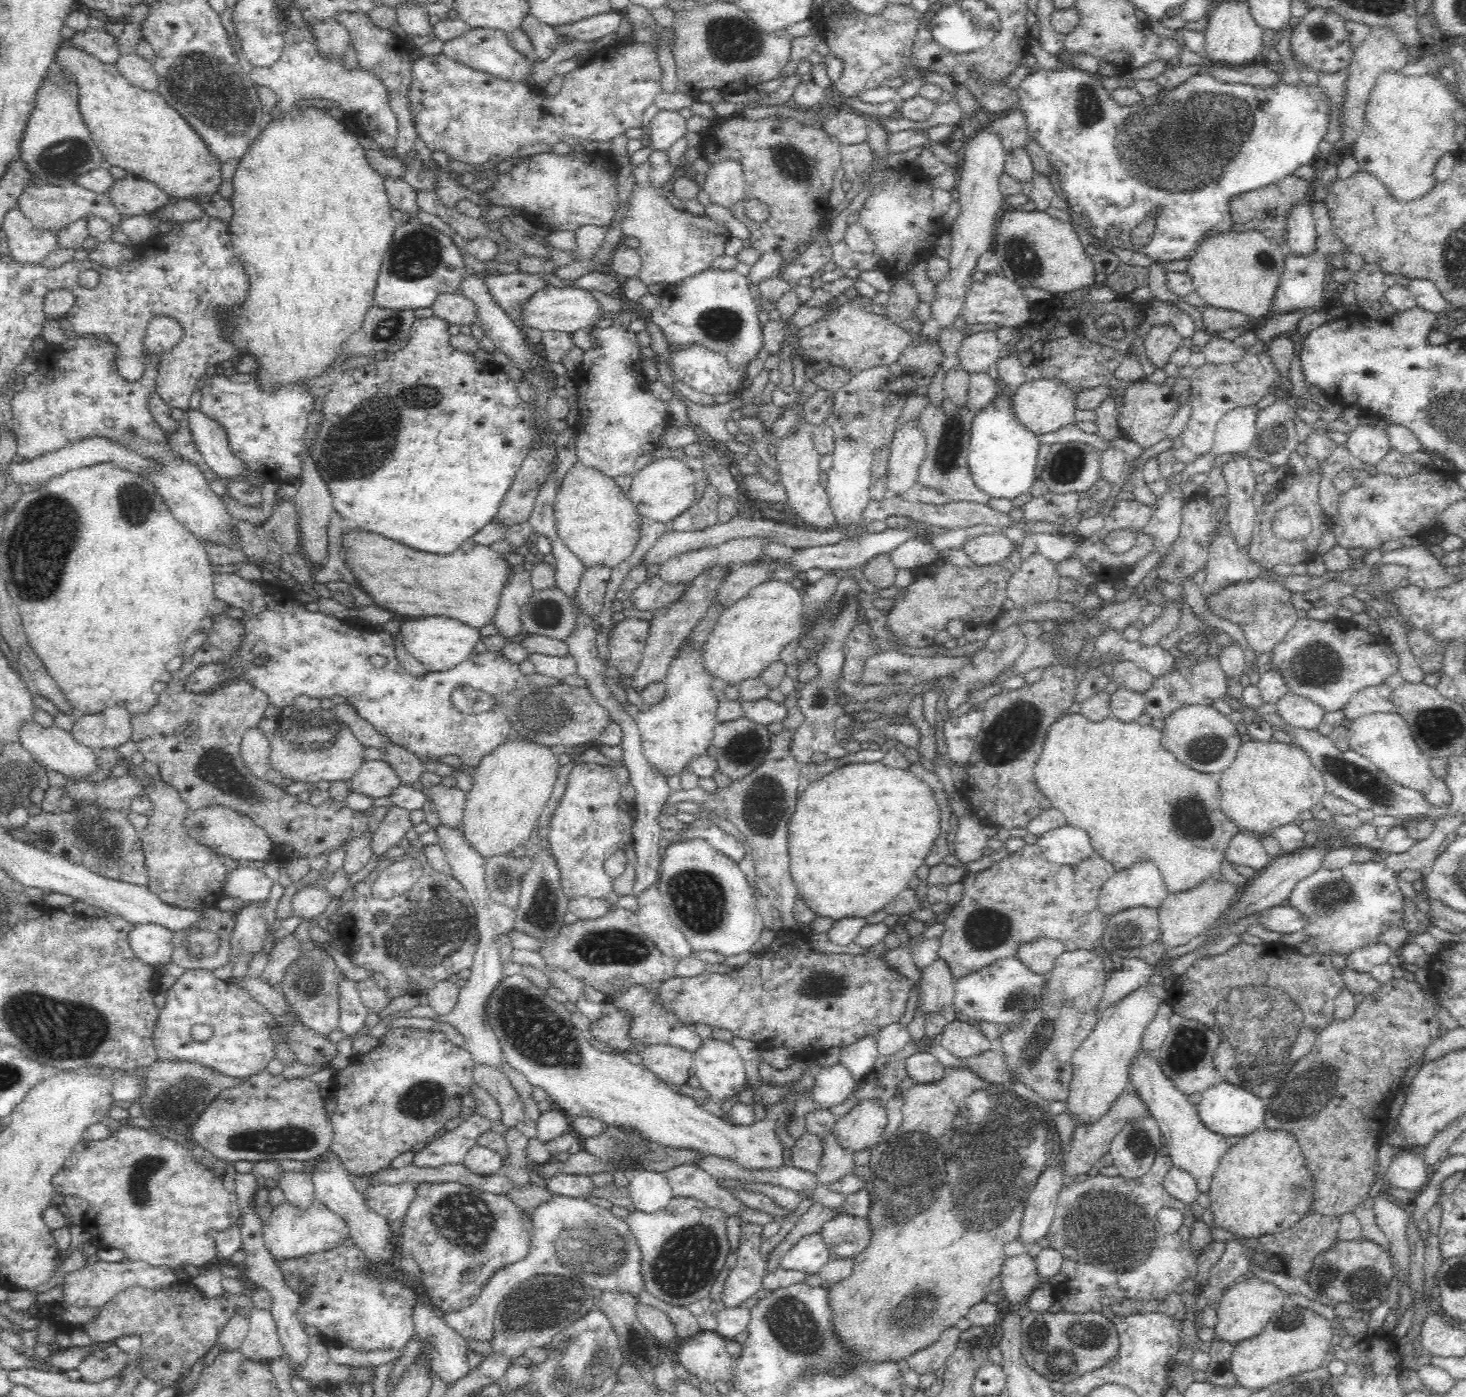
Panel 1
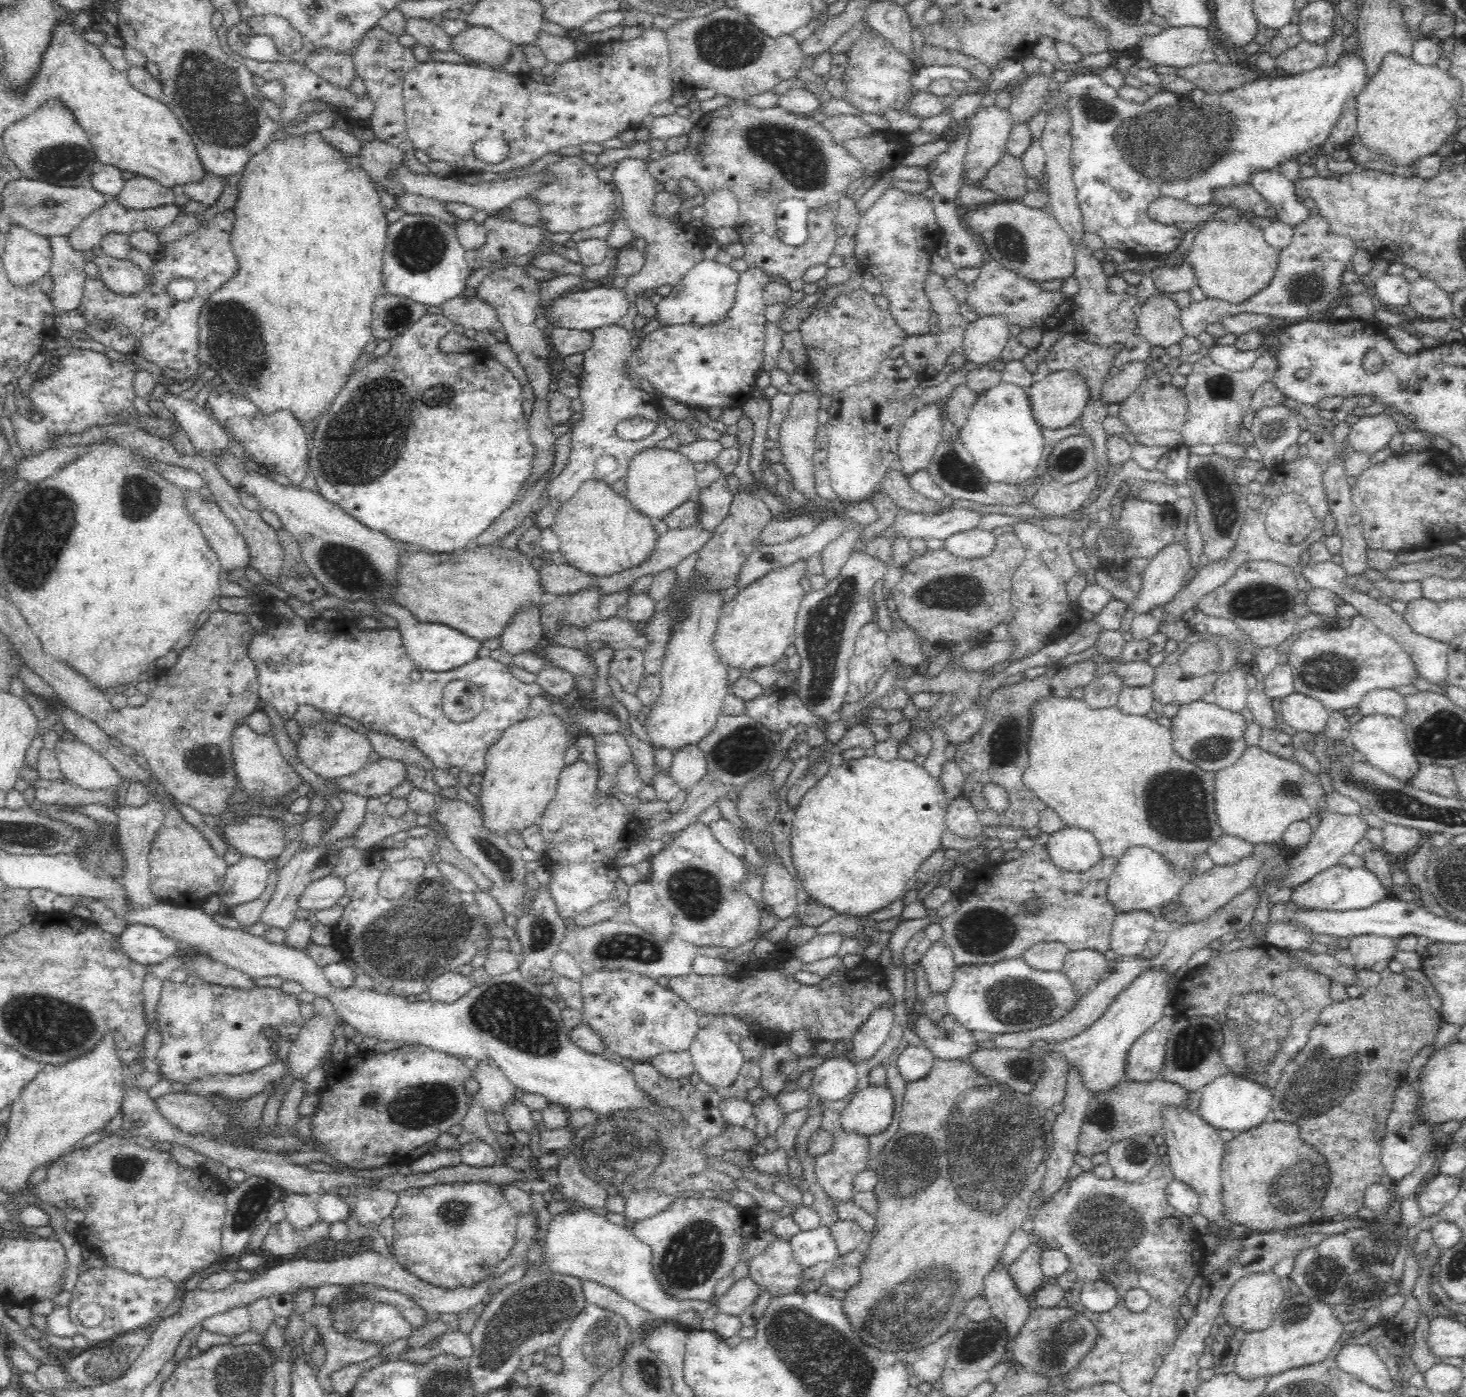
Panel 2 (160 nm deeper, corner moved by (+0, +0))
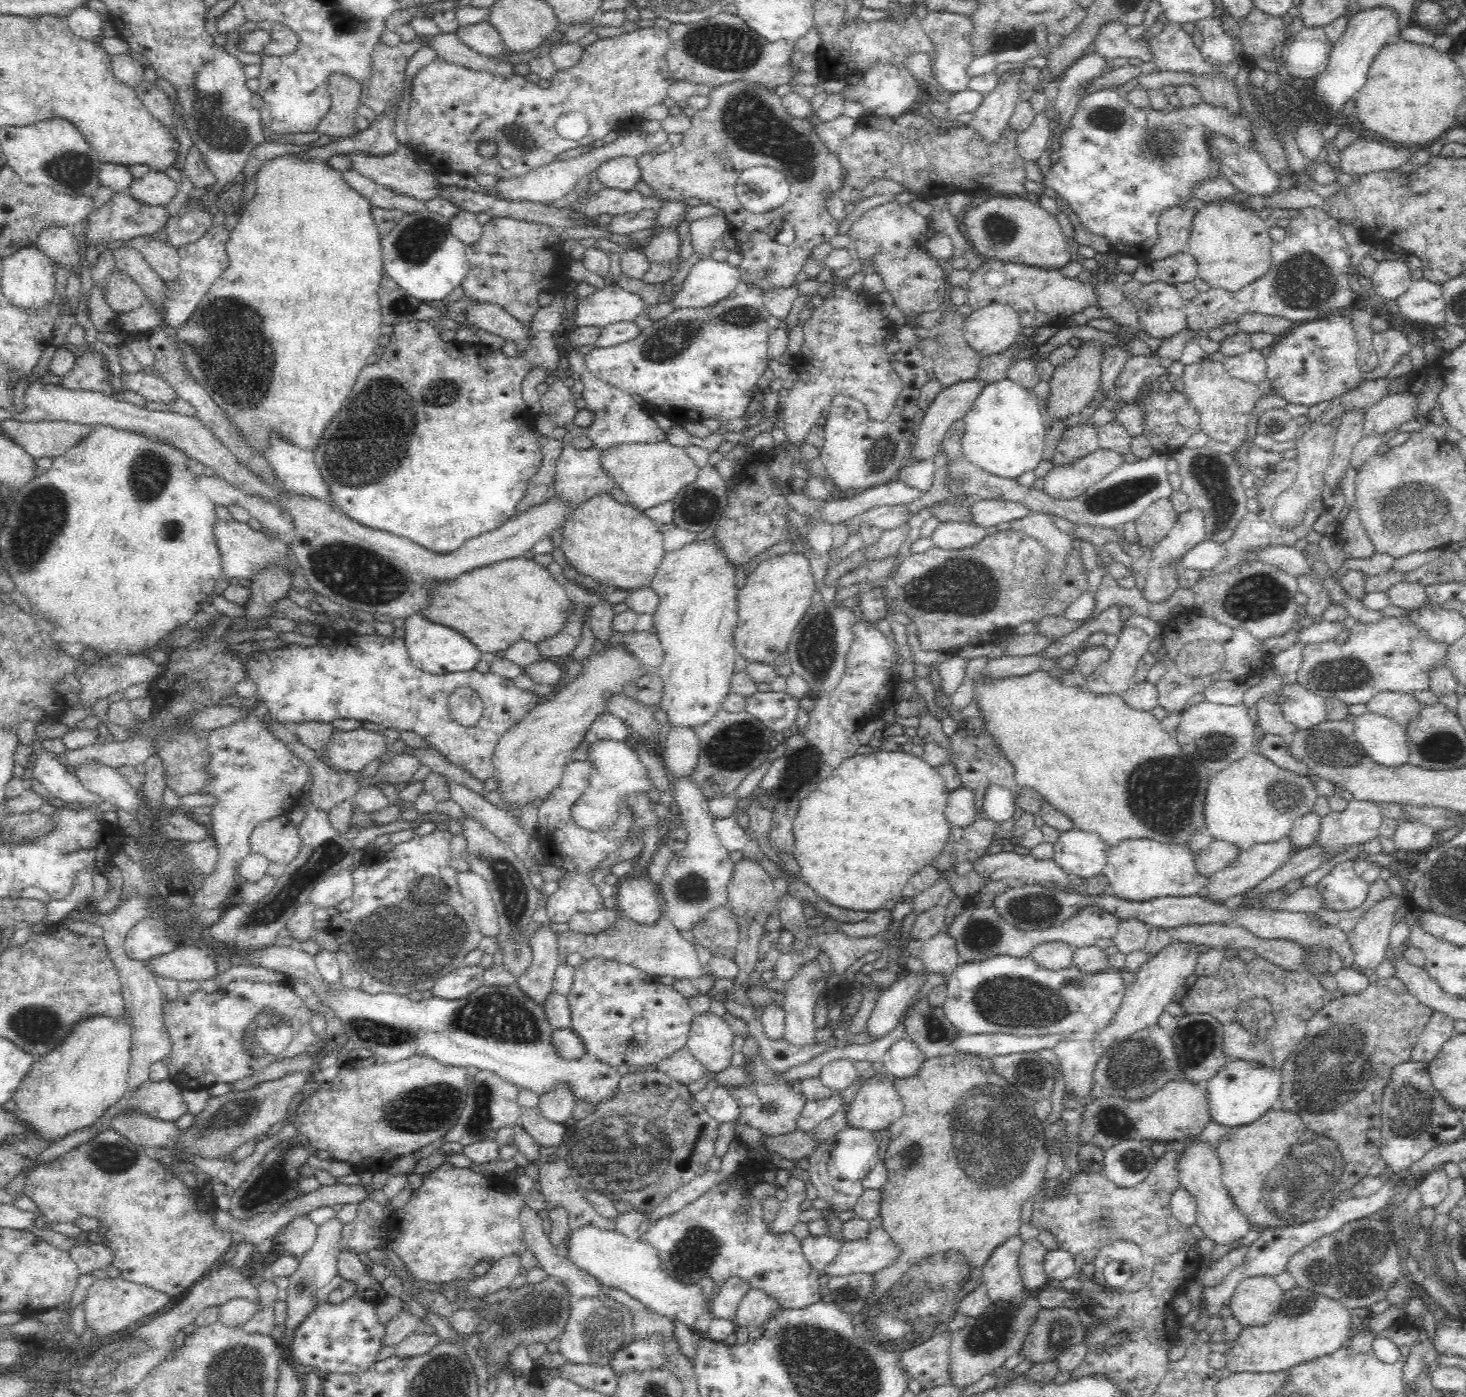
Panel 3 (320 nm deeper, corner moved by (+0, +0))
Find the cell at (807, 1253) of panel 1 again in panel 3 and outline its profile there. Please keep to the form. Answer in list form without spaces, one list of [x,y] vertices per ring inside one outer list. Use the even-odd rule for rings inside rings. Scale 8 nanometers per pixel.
[[[810,1235],[801,1240],[801,1248],[810,1263],[810,1268],[822,1274],[826,1266],[833,1262],[840,1250],[841,1242],[828,1236]]]

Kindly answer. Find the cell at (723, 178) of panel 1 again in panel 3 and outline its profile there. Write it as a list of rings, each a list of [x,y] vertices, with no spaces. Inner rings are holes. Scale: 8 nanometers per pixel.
[[[720,212],[717,216],[702,218],[689,222],[688,239],[692,243],[693,254],[702,255],[699,260],[708,259],[715,250],[714,243],[722,238],[729,224]]]

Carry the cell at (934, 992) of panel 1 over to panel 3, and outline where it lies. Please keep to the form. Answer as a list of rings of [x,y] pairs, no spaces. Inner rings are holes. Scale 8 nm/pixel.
[[[946,930],[923,942],[919,958],[928,972],[940,973],[946,977],[950,977],[961,962],[956,941]]]

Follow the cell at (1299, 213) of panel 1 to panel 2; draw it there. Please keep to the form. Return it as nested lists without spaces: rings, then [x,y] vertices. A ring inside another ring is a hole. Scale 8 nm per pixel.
[[[1254,170],[1246,184],[1252,185],[1277,210],[1277,216],[1284,224],[1296,226],[1310,216],[1308,208],[1294,195],[1293,181],[1277,170]]]

